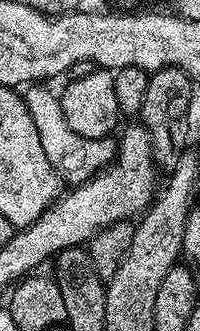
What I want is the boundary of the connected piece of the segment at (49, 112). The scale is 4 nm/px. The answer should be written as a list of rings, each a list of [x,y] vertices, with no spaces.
[[[42,84],[31,85],[25,89],[24,99],[29,113],[32,114],[37,134],[40,135],[40,144],[48,162],[51,162],[65,183],[77,186],[93,179],[95,173],[113,163],[117,152],[117,141],[110,136],[104,139],[90,139],[76,134],[68,127],[67,119],[64,118],[61,97],[48,88],[50,87]]]

